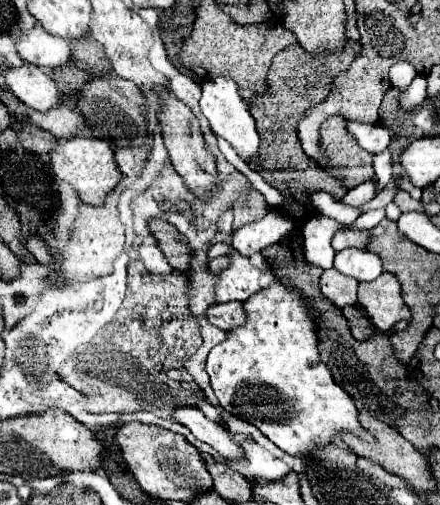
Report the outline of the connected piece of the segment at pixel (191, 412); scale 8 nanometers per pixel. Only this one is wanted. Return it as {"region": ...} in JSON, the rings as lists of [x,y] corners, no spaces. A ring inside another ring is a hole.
{"region":[[[180,403],[180,405],[176,405],[172,417],[174,417],[174,421],[188,427],[194,433],[196,439],[212,445],[222,457],[232,459],[232,461],[244,459],[244,453],[242,453],[240,445],[230,437],[230,433],[220,423],[210,421],[200,409]]]}

